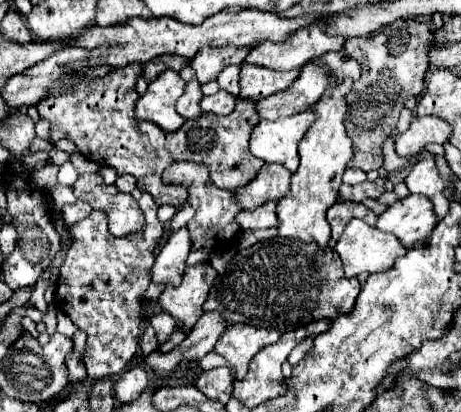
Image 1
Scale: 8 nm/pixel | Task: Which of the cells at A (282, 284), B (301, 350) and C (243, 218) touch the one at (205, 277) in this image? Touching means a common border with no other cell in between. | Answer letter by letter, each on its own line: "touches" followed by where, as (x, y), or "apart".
A: touches (208, 293)
B: apart
C: apart

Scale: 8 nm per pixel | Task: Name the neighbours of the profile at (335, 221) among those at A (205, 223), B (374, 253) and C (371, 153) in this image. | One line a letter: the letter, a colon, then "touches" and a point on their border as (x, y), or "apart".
A: apart
B: touches (358, 218)
C: apart

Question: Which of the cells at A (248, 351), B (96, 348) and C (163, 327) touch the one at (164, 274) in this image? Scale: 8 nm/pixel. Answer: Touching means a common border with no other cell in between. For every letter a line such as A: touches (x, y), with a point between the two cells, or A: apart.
A: apart
B: touches (149, 268)
C: apart

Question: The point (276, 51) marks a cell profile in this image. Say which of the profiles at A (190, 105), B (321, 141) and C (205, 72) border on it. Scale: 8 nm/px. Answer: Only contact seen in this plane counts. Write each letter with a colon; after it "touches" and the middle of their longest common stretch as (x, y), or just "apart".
A: apart
B: apart
C: touches (250, 51)

